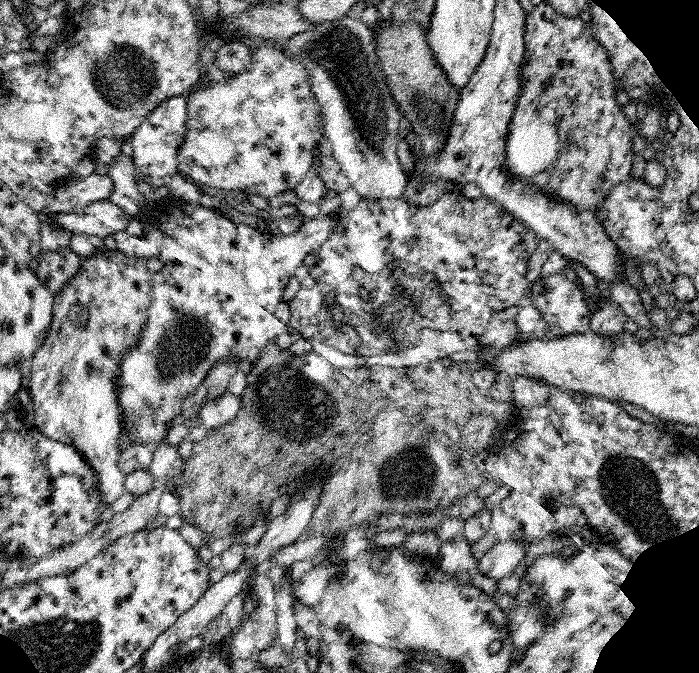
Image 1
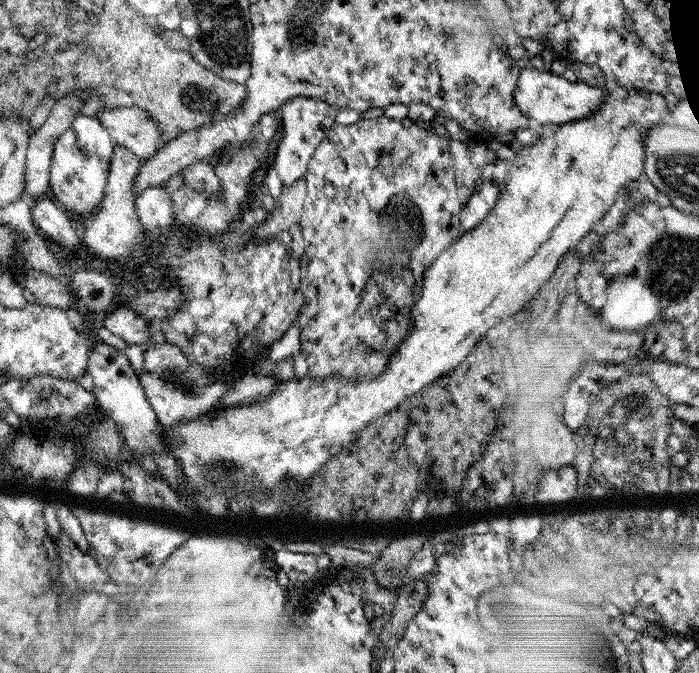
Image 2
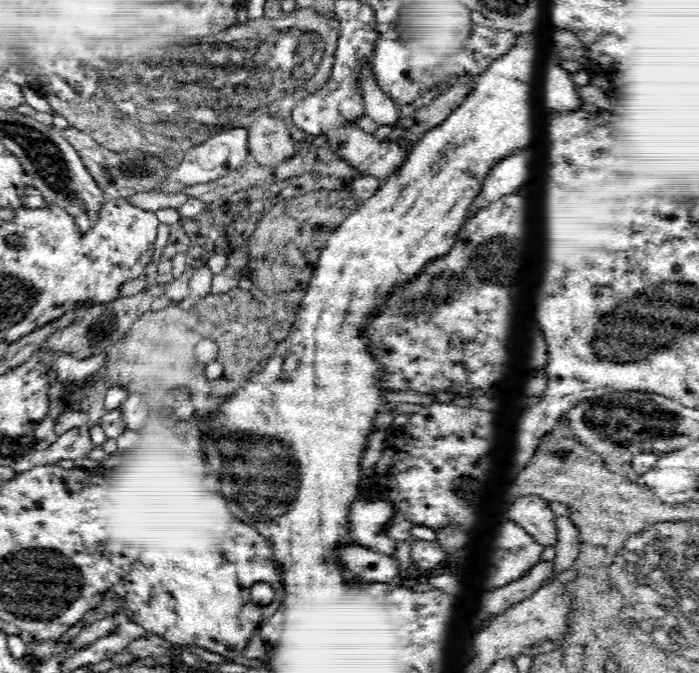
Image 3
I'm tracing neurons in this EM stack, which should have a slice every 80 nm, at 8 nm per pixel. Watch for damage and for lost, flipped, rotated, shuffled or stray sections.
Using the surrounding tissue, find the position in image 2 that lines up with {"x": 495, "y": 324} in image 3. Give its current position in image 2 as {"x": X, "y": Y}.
{"x": 356, "y": 243}

